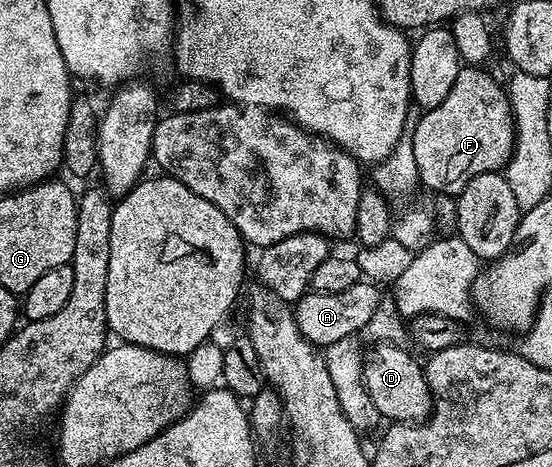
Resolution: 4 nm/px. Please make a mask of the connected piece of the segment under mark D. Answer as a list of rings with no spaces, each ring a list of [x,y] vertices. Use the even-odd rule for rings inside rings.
[[[375,342],[370,347],[363,357],[363,381],[380,417],[397,424],[418,424],[426,420],[431,414],[431,391],[424,365],[420,361],[418,364],[402,344]]]

